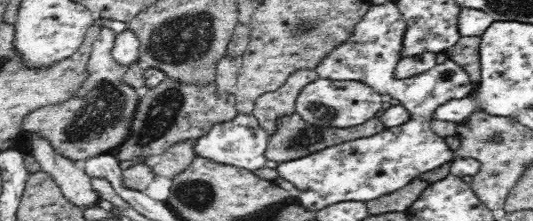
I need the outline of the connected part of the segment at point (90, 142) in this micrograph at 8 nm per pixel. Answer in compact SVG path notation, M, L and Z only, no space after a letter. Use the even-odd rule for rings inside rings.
M101 27L99 37L91 47L87 79L79 85L71 99L31 111L23 119L25 134L38 133L50 142L59 155L78 164L103 153L114 153L123 145L123 141L129 137L131 121L137 103L141 101L141 91L127 84L124 73L129 68L112 57L115 38L113 30Z

